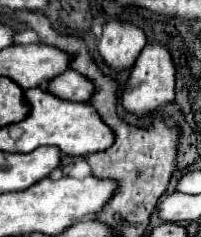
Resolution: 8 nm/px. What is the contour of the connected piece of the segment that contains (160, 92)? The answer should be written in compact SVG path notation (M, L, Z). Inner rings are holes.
M145 45L143 53L133 65L133 71L121 91L121 105L125 111L137 115L137 117L147 117L149 113L157 111L159 107L173 103L175 99L175 65L171 59L171 53L163 45Z

